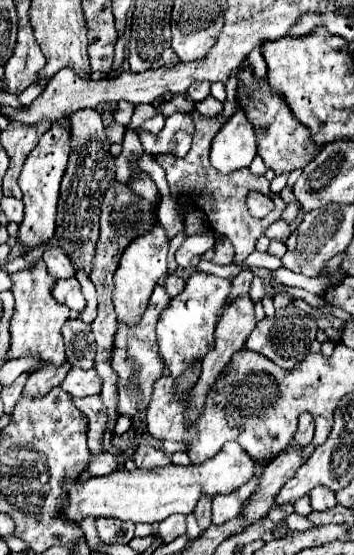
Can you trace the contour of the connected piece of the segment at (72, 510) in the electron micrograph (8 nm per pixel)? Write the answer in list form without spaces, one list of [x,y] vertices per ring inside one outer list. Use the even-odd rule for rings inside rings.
[[[235,441],[227,443],[221,453],[217,453],[215,457],[211,457],[209,461],[201,463],[201,465],[187,465],[187,467],[177,467],[173,463],[165,465],[165,467],[157,467],[157,469],[135,469],[135,471],[127,471],[127,469],[119,469],[113,471],[109,475],[103,477],[93,477],[87,483],[79,483],[79,481],[67,481],[65,489],[69,493],[69,503],[65,505],[63,517],[69,521],[79,523],[85,517],[115,517],[121,521],[133,521],[133,523],[159,523],[163,519],[167,519],[169,515],[189,515],[195,511],[195,503],[199,501],[199,497],[207,495],[207,497],[215,497],[215,495],[225,495],[231,493],[235,489],[239,489],[241,485],[245,485],[253,475],[257,465],[267,465],[271,459],[263,459],[263,461],[255,461],[247,455],[247,451],[243,451],[243,447]]]

